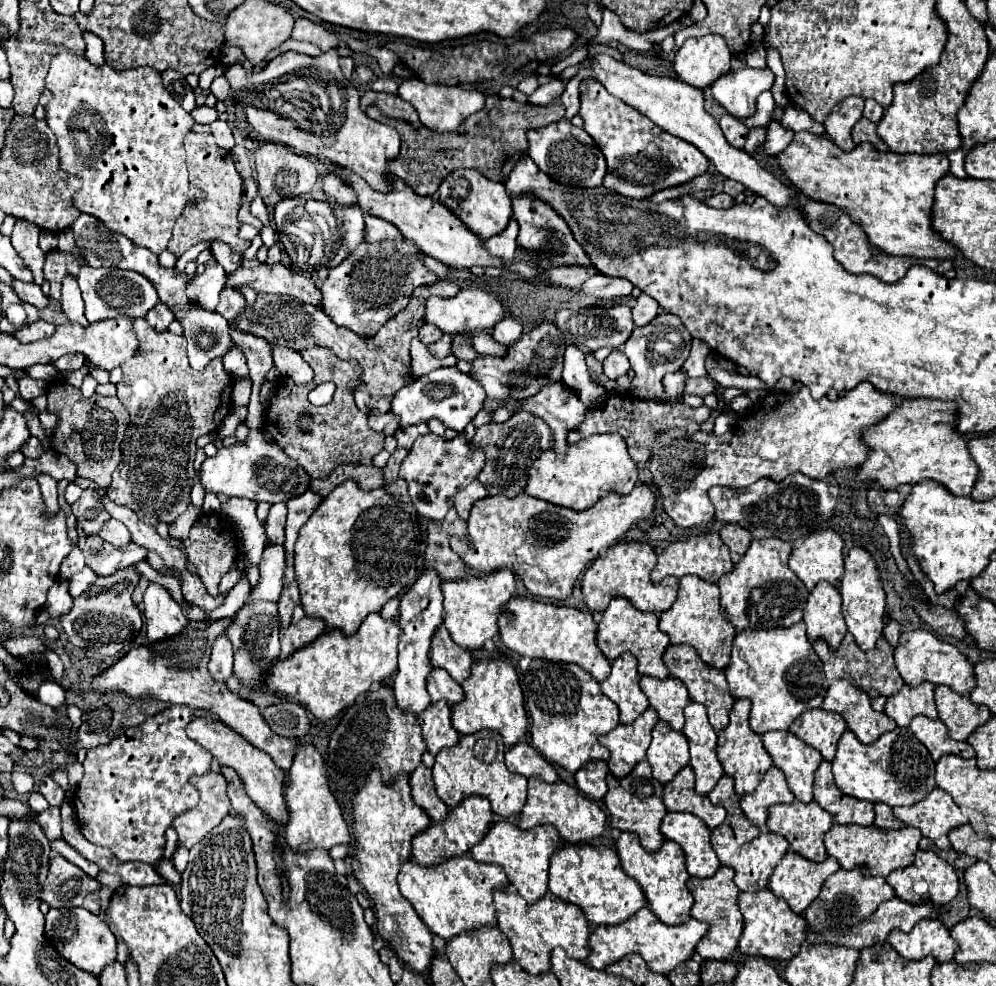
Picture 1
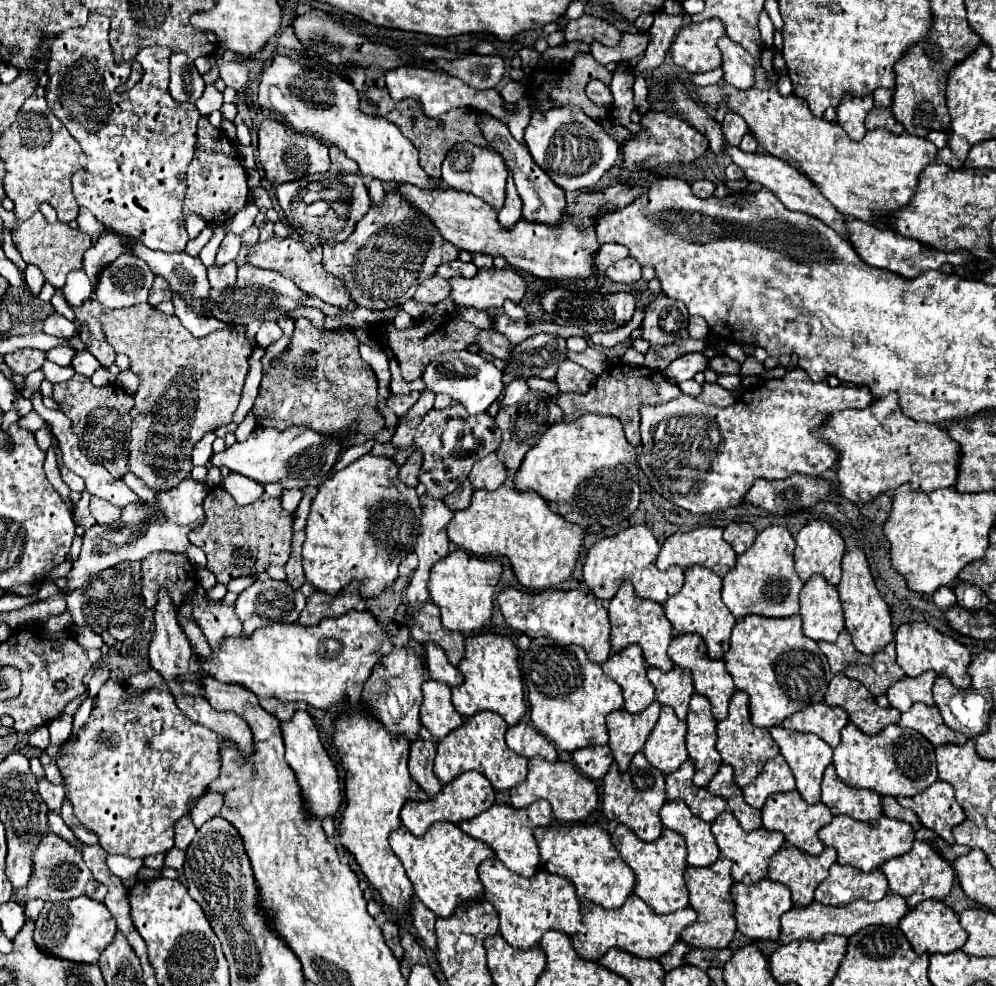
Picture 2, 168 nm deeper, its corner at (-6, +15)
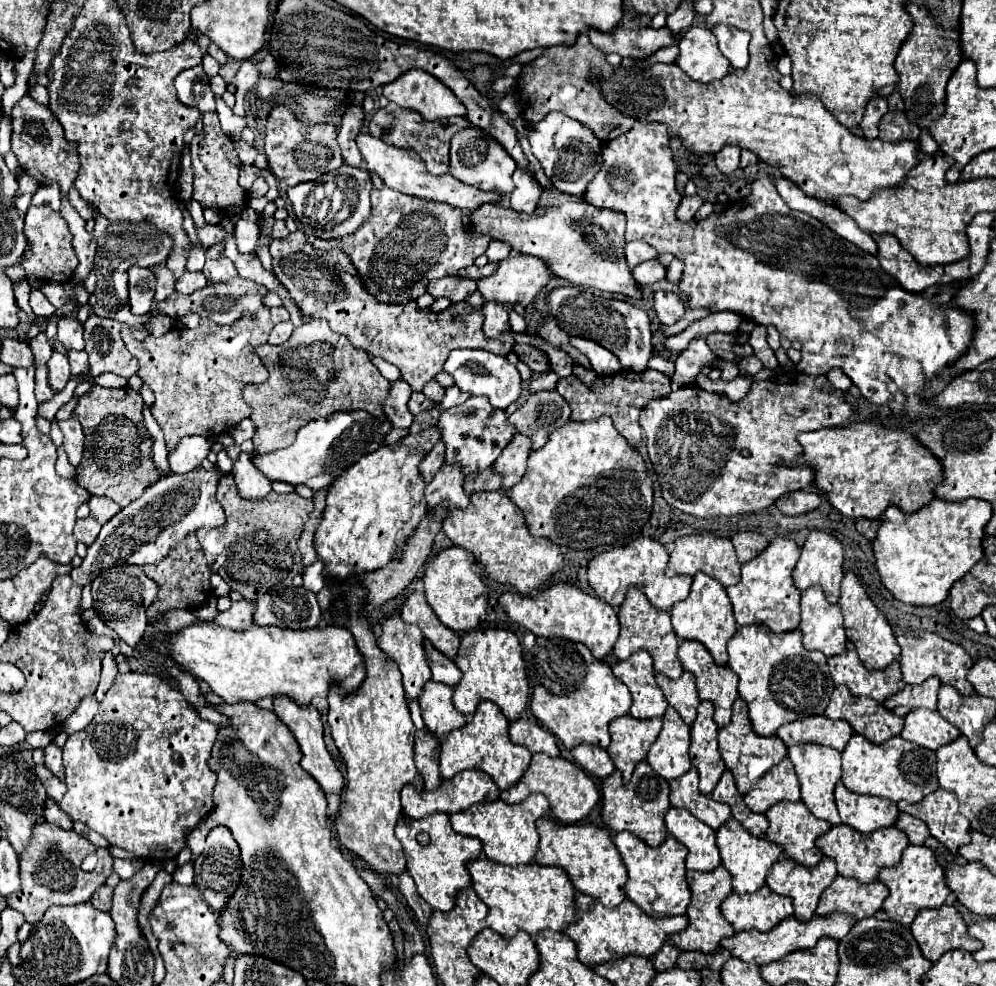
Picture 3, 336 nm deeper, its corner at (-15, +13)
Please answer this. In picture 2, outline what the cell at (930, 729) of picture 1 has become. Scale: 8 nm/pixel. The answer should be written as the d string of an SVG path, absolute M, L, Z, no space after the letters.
M915 703L909 711L901 713L899 725L919 731L925 739L929 739L933 743L933 747L947 745L947 743L963 745L967 741L967 737L963 733L957 733L943 723L937 707L927 707L923 703Z

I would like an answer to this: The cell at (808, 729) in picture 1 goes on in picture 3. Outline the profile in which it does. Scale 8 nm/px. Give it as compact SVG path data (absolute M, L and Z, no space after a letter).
M812 715L808 719L798 719L794 723L786 723L776 731L776 737L780 737L788 747L792 743L818 743L828 745L838 751L844 751L844 745L848 743L852 735L852 727L844 719L828 719L826 715Z

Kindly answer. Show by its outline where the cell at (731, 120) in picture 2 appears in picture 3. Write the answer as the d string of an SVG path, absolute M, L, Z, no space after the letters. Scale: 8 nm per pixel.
M726 145L726 147L722 147L720 149L720 153L716 155L716 165L718 165L718 169L722 171L722 173L732 173L732 171L736 171L738 169L738 163L740 163L740 147L736 145Z

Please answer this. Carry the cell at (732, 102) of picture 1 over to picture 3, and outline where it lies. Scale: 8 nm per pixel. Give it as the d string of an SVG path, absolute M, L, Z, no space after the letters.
M716 25L712 29L712 33L718 39L718 47L722 51L722 55L732 63L734 69L746 69L748 67L748 43L750 43L750 35L746 31L740 31L736 27L728 27L728 25Z

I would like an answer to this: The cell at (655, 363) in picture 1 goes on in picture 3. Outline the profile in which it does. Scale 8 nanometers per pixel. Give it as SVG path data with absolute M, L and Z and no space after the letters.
M656 291L654 293L654 309L656 309L656 315L658 315L660 323L672 325L672 323L676 323L684 317L686 303L682 301L682 297L678 293Z

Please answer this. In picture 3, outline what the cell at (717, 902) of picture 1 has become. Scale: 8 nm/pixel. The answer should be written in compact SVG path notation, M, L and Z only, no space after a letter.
M720 865L708 873L688 871L688 883L690 883L690 891L692 891L692 903L686 913L690 919L690 925L684 931L672 935L670 943L674 943L682 951L714 953L720 949L722 939L728 939L734 935L734 929L730 927L730 923L724 919L724 915L720 911L722 901L732 893L732 875L728 875L728 869Z

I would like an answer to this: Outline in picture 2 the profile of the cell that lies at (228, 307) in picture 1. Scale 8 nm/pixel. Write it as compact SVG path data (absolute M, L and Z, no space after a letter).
M231 261L227 265L211 265L207 267L207 279L213 289L227 289L237 281L237 263Z

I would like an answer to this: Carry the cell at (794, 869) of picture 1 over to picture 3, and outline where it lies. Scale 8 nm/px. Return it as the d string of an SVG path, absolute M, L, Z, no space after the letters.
M782 857L780 861L774 863L772 871L768 873L768 887L778 893L778 895L786 895L792 897L794 901L794 917L800 921L808 921L814 917L816 907L818 907L818 899L822 895L822 891L834 881L834 877L838 875L836 871L836 861L832 857L824 857L818 865L814 867L804 867L798 861L792 861L790 857Z

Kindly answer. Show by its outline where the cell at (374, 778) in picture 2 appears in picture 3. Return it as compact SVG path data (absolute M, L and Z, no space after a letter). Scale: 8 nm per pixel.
M350 579L348 585L350 585L348 589L342 589L346 603L350 603L350 607L348 607L350 617L344 625L352 631L356 645L364 655L368 675L366 675L364 683L360 685L360 689L356 689L356 693L342 699L336 691L336 687L332 687L332 691L328 695L328 703L330 703L328 723L332 729L334 743L346 761L346 791L344 791L342 809L336 815L336 831L338 831L340 843L348 851L352 851L360 859L364 859L372 871L384 873L384 875L400 875L406 871L406 859L402 855L400 841L394 837L394 827L396 827L396 821L402 811L400 791L404 785L414 785L418 791L424 789L422 781L420 781L420 773L414 767L414 733L416 733L416 729L410 719L410 709L406 703L404 687L400 683L400 671L396 671L396 667L392 667L392 663L388 663L384 659L384 653L376 645L376 639L370 631L370 625L368 625L366 617L362 615L366 591L358 579Z

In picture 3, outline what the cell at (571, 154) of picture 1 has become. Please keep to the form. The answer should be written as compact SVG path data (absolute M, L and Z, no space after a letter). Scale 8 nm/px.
M552 111L552 115L546 115L546 119L532 125L528 133L528 141L532 145L534 157L540 161L544 173L558 191L570 195L582 195L586 193L588 183L602 169L604 141L600 141L594 135L594 131L588 129L586 125L578 123L576 119L570 119L568 115L560 115L558 111Z

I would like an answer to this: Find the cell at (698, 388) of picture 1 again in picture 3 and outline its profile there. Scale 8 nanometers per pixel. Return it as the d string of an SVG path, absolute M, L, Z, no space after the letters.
M746 357L746 359L742 359L742 361L738 363L738 367L740 367L742 373L754 375L754 373L758 373L758 371L762 369L762 363L760 363L758 357Z

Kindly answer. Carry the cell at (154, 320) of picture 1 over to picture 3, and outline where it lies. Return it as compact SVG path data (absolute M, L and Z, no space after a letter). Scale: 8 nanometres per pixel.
M166 265L152 267L152 271L154 271L154 275L156 275L156 297L154 297L154 301L160 303L160 301L164 301L168 295L174 293L176 277L172 275L172 271L170 271Z

